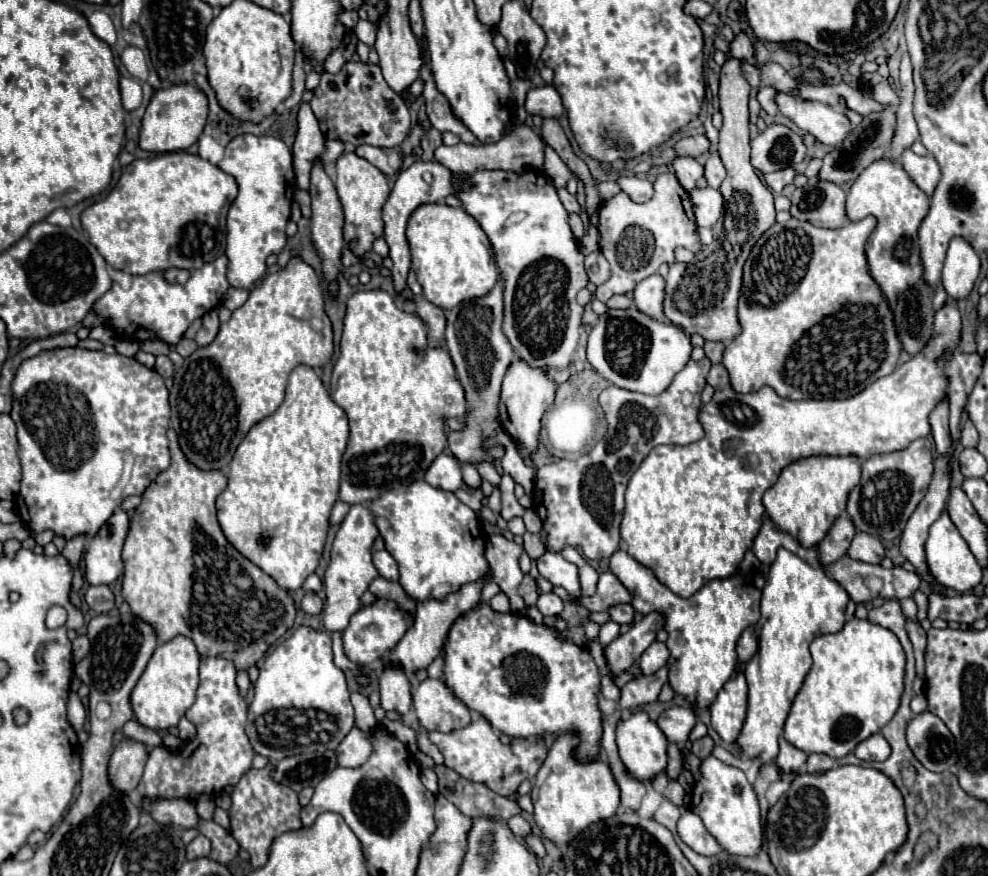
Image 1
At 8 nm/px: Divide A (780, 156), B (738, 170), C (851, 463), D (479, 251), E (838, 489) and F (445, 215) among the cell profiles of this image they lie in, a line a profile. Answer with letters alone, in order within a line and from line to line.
A
B
C E
D F

